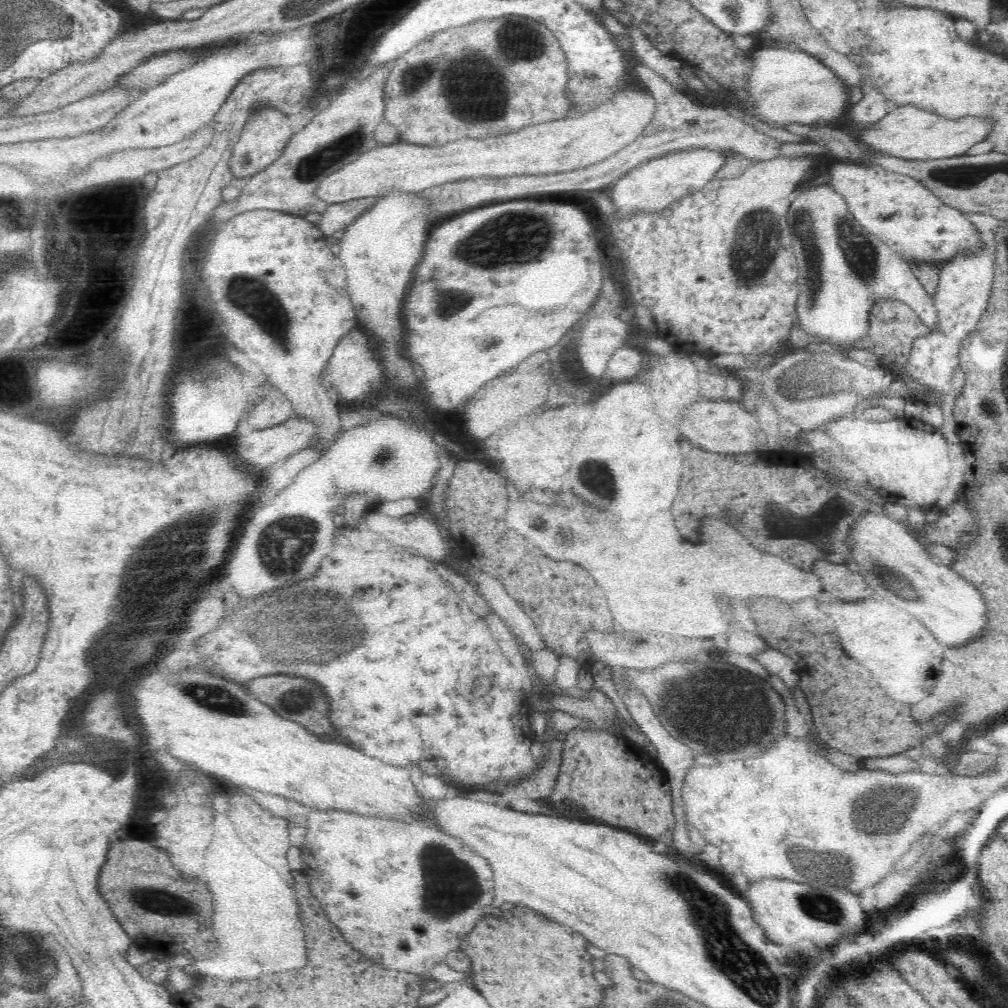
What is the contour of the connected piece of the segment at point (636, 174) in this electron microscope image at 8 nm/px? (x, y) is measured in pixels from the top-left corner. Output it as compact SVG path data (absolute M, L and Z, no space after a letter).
M706 148L698 150L684 150L684 152L672 152L668 156L654 158L650 162L642 162L622 175L612 186L612 202L615 206L615 214L619 218L628 218L634 212L660 212L670 206L674 200L680 200L684 196L694 194L704 185L708 184L713 176L722 168L729 156L726 152L714 152Z

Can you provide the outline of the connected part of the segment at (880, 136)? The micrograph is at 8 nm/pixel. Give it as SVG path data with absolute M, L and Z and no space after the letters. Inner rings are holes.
M906 104L892 107L884 118L870 123L852 135L874 153L883 153L904 160L922 161L958 157L974 152L970 150L970 146L982 142L990 134L990 130L992 130L992 124L982 118L966 116L960 120L946 120L944 116Z

